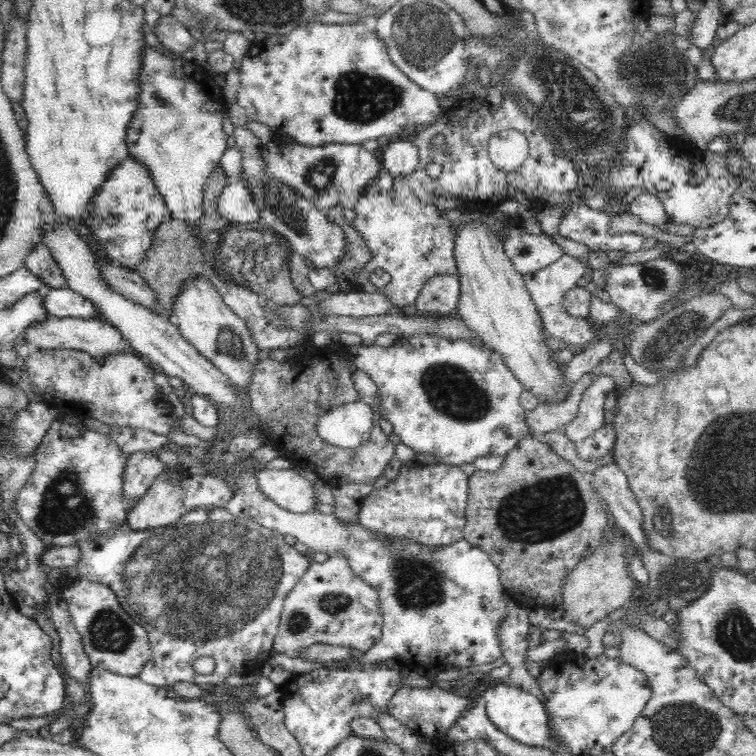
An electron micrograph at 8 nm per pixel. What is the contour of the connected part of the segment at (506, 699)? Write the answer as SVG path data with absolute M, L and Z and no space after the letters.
M499 683L487 688L482 695L486 703L486 712L489 719L500 732L522 744L532 746L546 745L550 740L550 722L546 712L545 703L532 693L510 683Z

